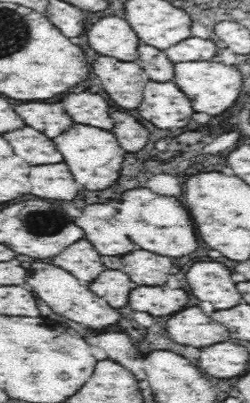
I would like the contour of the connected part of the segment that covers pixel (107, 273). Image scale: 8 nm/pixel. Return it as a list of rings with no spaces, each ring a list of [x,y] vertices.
[[[104,269],[104,273],[88,285],[98,297],[104,297],[112,309],[128,305],[128,293],[138,287],[138,283],[132,283],[128,275],[122,271]]]

